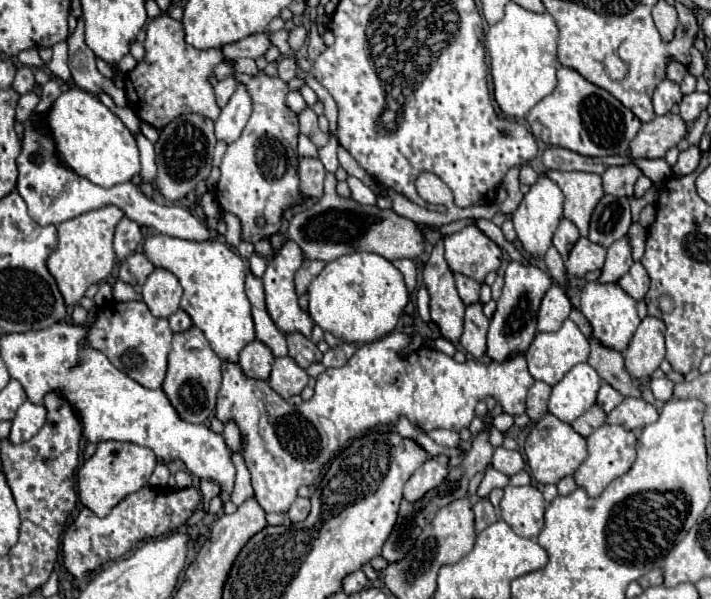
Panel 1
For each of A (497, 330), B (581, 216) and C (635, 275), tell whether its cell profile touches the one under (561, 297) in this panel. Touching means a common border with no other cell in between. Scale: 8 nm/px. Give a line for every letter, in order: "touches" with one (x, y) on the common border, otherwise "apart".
A: touches (539, 306)
B: apart
C: apart

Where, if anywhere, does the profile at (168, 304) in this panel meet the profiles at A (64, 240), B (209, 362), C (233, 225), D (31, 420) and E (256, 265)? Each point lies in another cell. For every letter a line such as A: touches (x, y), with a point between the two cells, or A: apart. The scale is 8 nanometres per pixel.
A: apart
B: apart
C: apart
D: apart
E: apart

